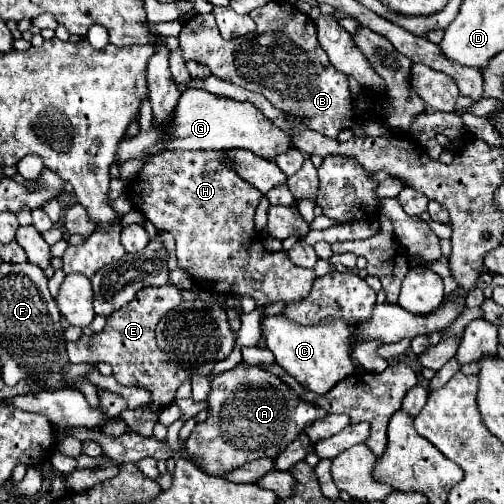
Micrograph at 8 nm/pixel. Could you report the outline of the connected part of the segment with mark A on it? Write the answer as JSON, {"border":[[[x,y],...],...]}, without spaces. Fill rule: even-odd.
{"border":[[[239,364],[215,376],[209,392],[209,418],[197,424],[185,440],[187,452],[199,468],[213,476],[227,474],[257,458],[275,458],[301,434],[301,426],[295,422],[297,404],[297,394],[277,376],[259,366]]]}

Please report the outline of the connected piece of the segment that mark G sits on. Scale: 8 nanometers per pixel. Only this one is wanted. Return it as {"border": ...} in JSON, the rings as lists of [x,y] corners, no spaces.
{"border":[[[185,90],[173,110],[173,118],[171,118],[171,126],[151,126],[151,130],[143,132],[139,130],[133,138],[123,138],[117,146],[117,154],[115,154],[115,162],[123,164],[127,160],[133,158],[149,158],[155,156],[159,152],[167,152],[167,150],[215,150],[215,148],[243,148],[249,150],[261,158],[273,160],[277,154],[285,152],[291,148],[291,136],[283,130],[279,130],[269,118],[265,118],[253,104],[249,102],[239,102],[239,100],[231,100],[227,96],[215,96],[211,92],[205,90]]]}

